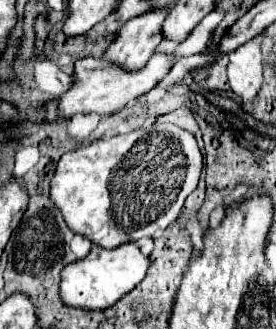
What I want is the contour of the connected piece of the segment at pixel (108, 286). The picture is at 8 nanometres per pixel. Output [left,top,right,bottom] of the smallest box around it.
[59,244,149,310]

